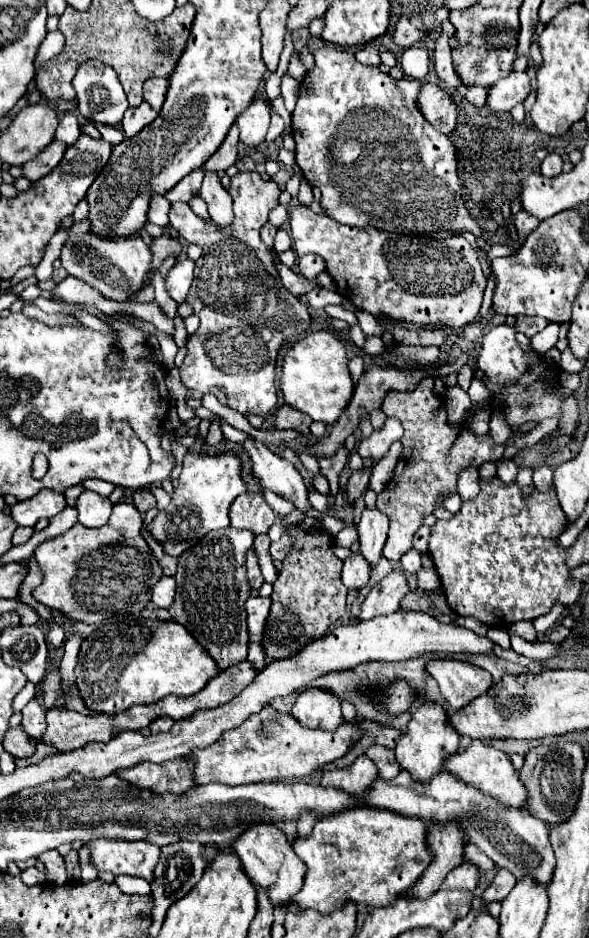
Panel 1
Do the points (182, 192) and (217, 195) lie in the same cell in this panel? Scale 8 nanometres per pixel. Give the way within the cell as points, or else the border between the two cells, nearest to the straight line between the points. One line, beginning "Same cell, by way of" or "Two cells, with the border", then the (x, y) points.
Two cells, with the border (197, 198), (198, 193), (200, 192), (202, 181), (205, 177), (205, 172)

